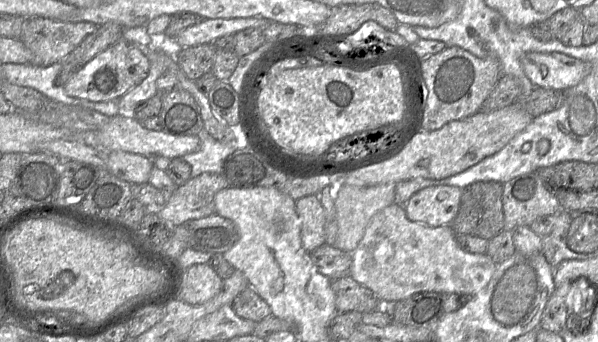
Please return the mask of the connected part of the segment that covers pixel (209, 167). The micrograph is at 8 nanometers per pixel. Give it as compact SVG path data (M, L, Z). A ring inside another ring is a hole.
M204 128L197 136L200 138L199 149L182 157L191 166L191 177L196 177L202 173L221 174L225 160L235 152L235 138L232 142L220 142Z

